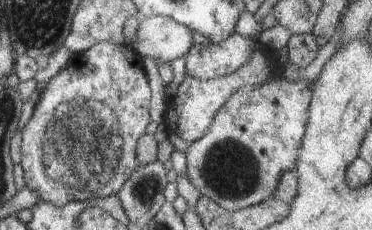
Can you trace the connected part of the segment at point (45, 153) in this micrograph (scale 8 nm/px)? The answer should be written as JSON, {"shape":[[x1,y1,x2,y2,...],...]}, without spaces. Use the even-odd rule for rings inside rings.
{"shape":[[102,42,86,50,83,54,76,55,70,59,66,68,60,74,54,76,47,82,46,88,40,92,40,98,36,102,34,114,28,120,28,124,24,126,22,132,22,162,20,166,24,169,24,178,26,187,32,192,38,194,38,198,43,202,50,202,54,206,64,206,71,201,86,201,90,198,101,198,118,195,118,192,124,187,127,179,130,179,132,172,138,168,138,160,136,159,136,146,138,140,146,134,147,126,150,124,150,108,152,90,150,89,144,66,142,65,143,58,140,57,128,45,114,45,108,42]]}

